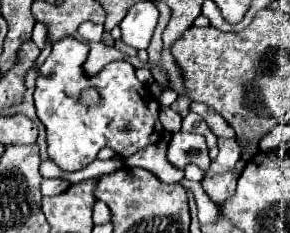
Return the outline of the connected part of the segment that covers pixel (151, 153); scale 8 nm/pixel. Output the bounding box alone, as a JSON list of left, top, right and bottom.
[123,141,183,184]

